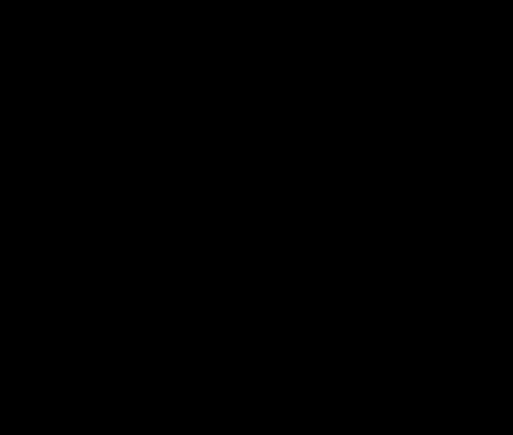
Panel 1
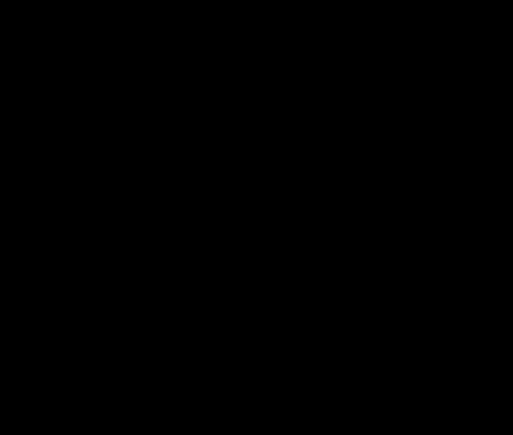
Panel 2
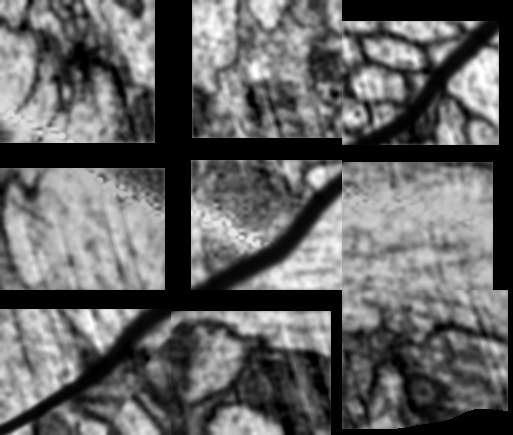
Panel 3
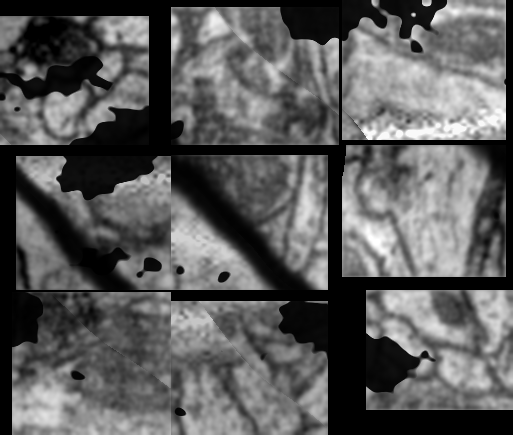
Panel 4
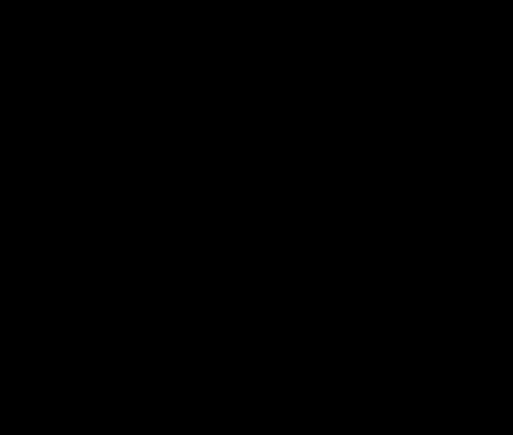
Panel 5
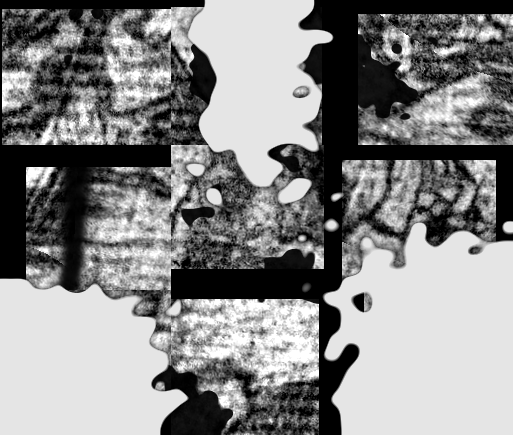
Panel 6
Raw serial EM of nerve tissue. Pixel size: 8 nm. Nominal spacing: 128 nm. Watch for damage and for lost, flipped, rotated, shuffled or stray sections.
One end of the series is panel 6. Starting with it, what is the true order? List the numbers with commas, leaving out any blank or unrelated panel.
6, 3, 4

